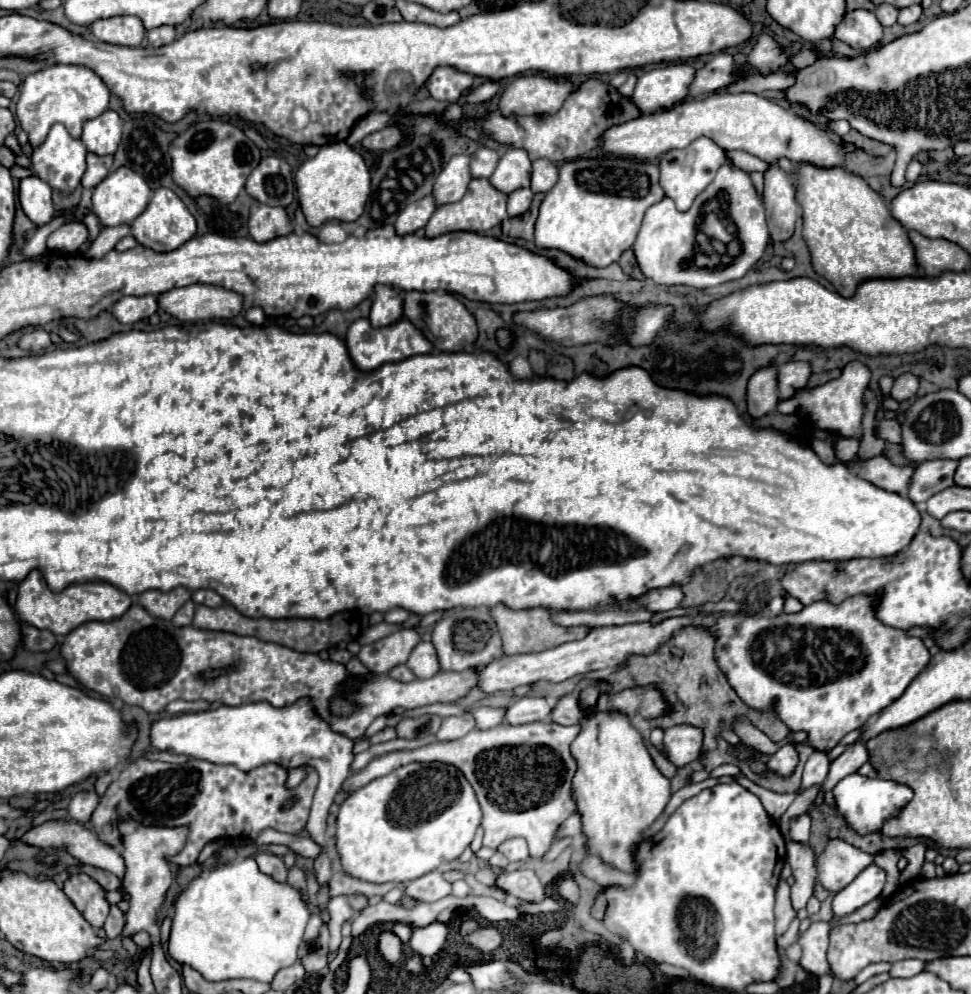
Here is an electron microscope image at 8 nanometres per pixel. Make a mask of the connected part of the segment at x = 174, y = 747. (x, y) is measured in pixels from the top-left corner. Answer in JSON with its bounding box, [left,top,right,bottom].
[150,697,354,847]

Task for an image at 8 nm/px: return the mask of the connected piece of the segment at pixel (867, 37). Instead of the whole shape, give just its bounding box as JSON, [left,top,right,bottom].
[834,11,882,51]

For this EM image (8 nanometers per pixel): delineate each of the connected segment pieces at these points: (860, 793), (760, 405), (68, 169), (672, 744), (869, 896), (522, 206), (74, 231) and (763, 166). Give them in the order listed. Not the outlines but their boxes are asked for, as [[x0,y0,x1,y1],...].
[[834,773,912,835],[748,367,778,419],[32,123,88,195],[664,725,704,769],[834,865,886,921],[508,189,532,217],[46,221,88,253],[728,151,770,173]]

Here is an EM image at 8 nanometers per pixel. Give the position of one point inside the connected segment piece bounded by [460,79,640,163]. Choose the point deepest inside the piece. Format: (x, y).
(586, 113)

